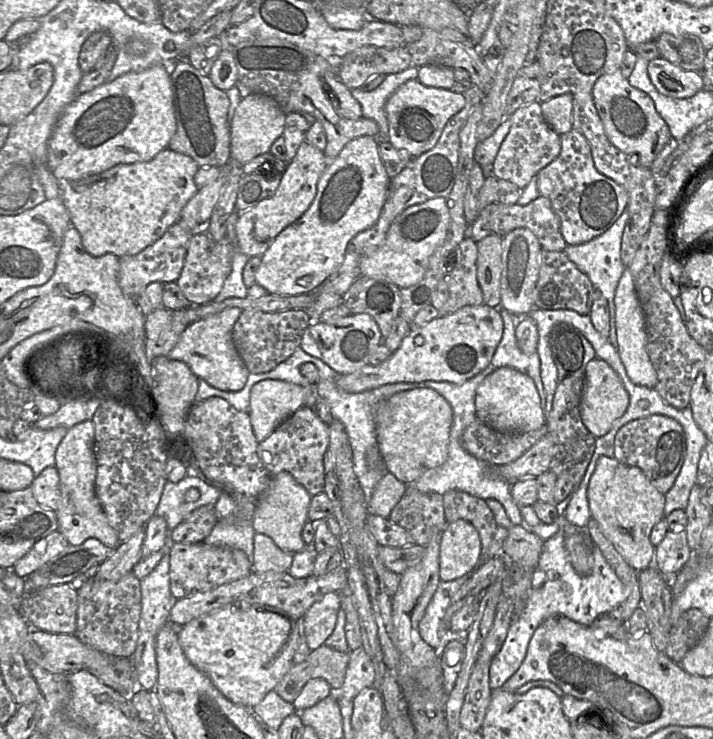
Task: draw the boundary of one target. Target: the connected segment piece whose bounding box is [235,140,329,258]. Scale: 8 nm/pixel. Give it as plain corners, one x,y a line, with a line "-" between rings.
307,140
300,145
295,158
288,163
287,169
282,174
276,192
253,208
240,213
235,228
238,246
242,253
249,258
262,257
279,233
304,214
316,196
319,178
326,170
328,163
329,160
324,152

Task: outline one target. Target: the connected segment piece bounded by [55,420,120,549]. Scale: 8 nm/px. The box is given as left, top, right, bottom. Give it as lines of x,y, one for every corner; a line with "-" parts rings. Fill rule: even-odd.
86,420
69,428
56,450
55,466
59,473
59,486
61,492
60,506
56,510
58,531
61,532
69,545
79,546
89,538
95,538
111,549
116,549
120,544
116,531
109,524
99,499
95,492
95,479
97,465
93,453
95,427
92,420

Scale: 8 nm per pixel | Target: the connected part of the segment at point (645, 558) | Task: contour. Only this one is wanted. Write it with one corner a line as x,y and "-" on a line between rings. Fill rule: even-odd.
600,456
588,483
587,497
591,517
595,519
605,537
637,572
654,566
655,546
650,541
652,528
664,517
665,497
648,481
637,467
619,462
615,457

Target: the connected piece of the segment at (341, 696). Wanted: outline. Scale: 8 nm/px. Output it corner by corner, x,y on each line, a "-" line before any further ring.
361,647
350,652
350,660
346,668
342,687
332,694
339,703
353,700
364,689
373,687
375,683
375,666

